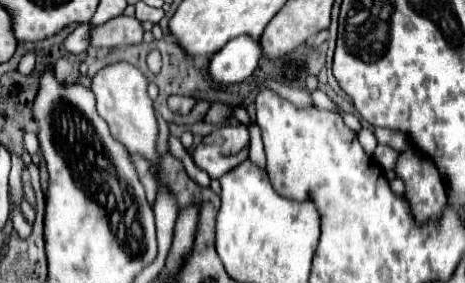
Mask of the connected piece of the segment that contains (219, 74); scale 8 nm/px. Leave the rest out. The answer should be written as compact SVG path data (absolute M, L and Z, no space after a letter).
M235 38L227 42L209 62L209 76L213 82L229 86L239 84L251 76L261 58L261 48L257 40Z

